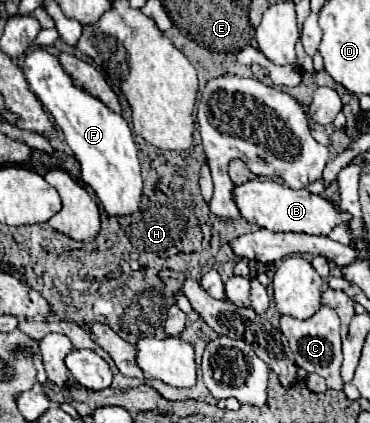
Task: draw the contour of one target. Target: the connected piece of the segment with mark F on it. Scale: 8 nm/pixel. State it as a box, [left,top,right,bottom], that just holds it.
[21,48,143,216]

